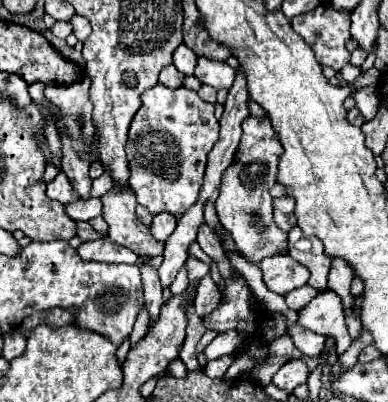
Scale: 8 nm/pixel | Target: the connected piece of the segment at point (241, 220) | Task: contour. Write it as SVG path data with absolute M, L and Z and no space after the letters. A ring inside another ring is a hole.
M246 117L242 125L242 139L236 151L236 161L226 169L222 189L216 199L216 213L220 217L220 223L232 235L236 249L250 263L260 263L266 257L288 253L288 235L274 221L274 199L270 195L270 189L276 185L280 153L282 145L276 131L272 129L270 119Z

